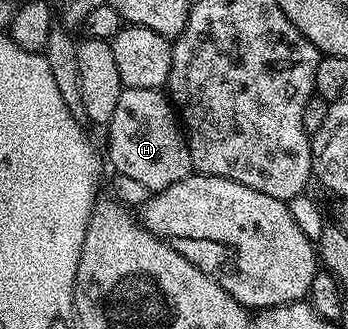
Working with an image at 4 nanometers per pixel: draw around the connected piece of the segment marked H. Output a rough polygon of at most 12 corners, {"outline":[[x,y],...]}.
{"outline":[[123,88],[108,131],[113,171],[150,193],[191,175],[165,91]]}

